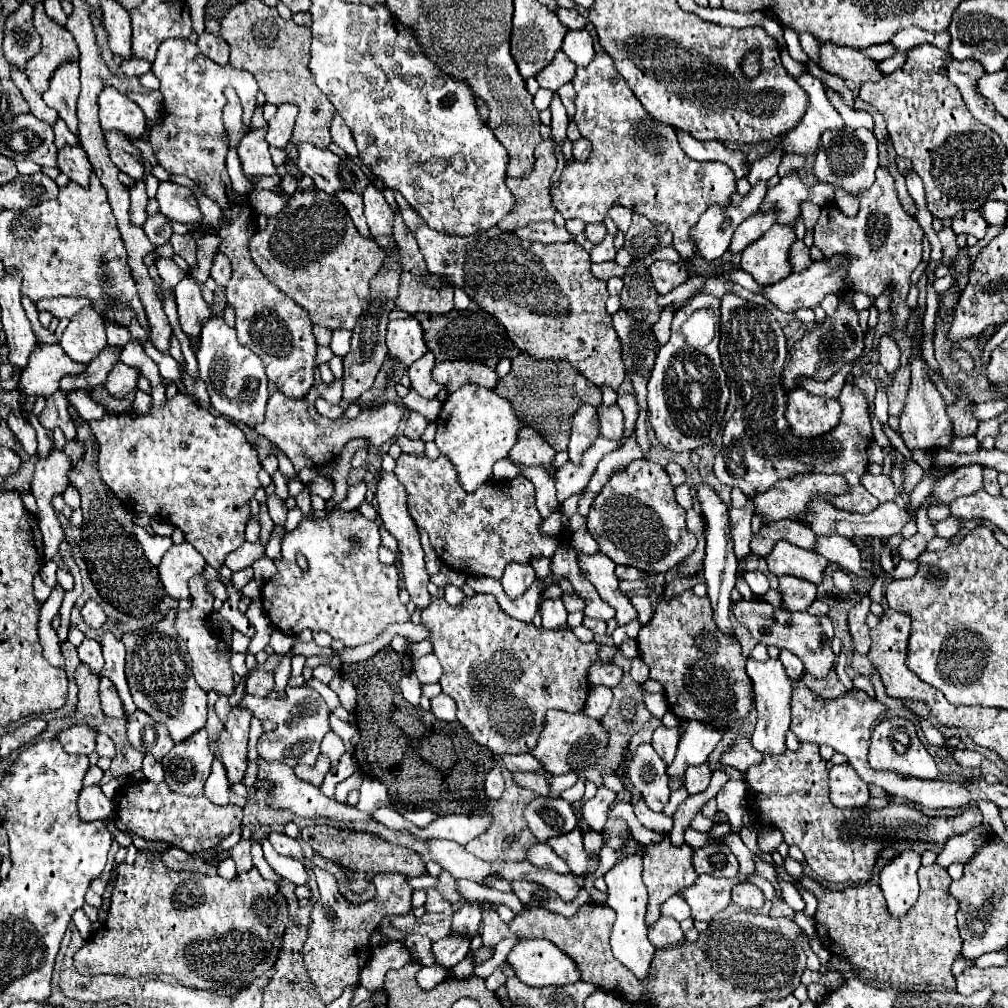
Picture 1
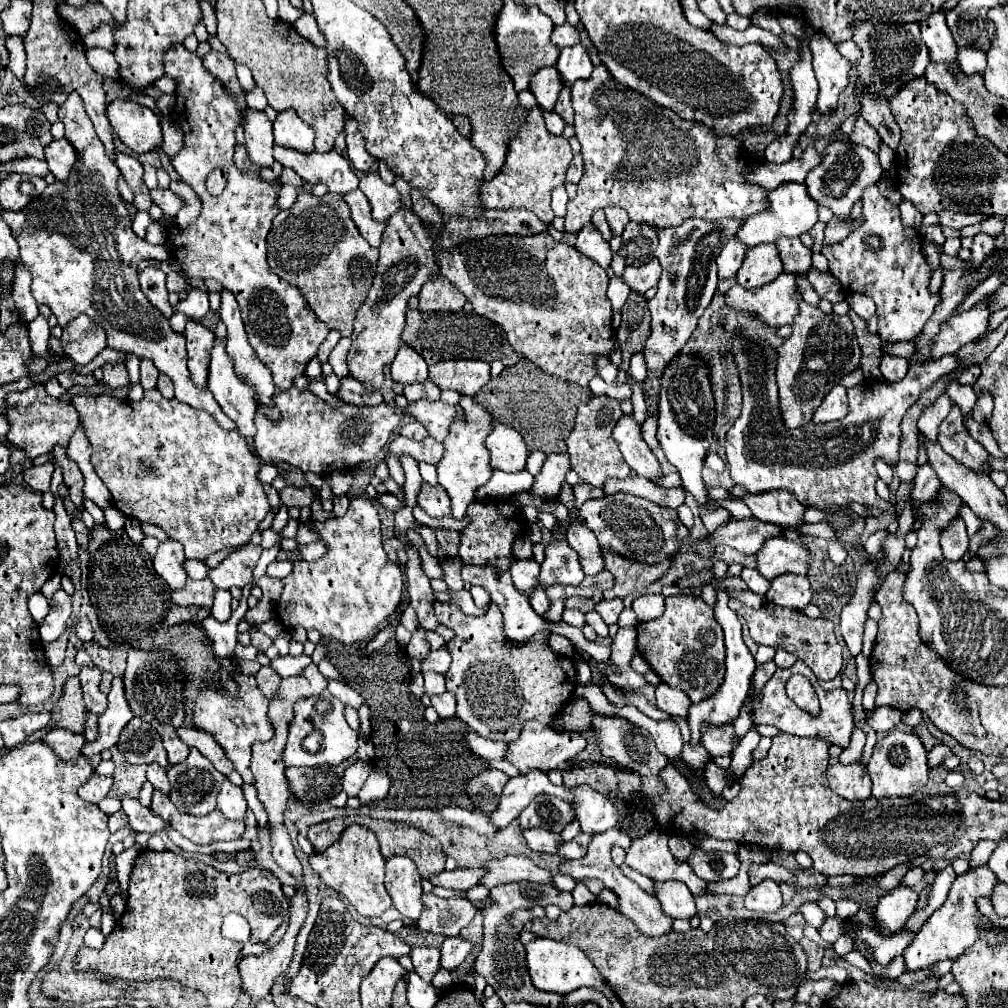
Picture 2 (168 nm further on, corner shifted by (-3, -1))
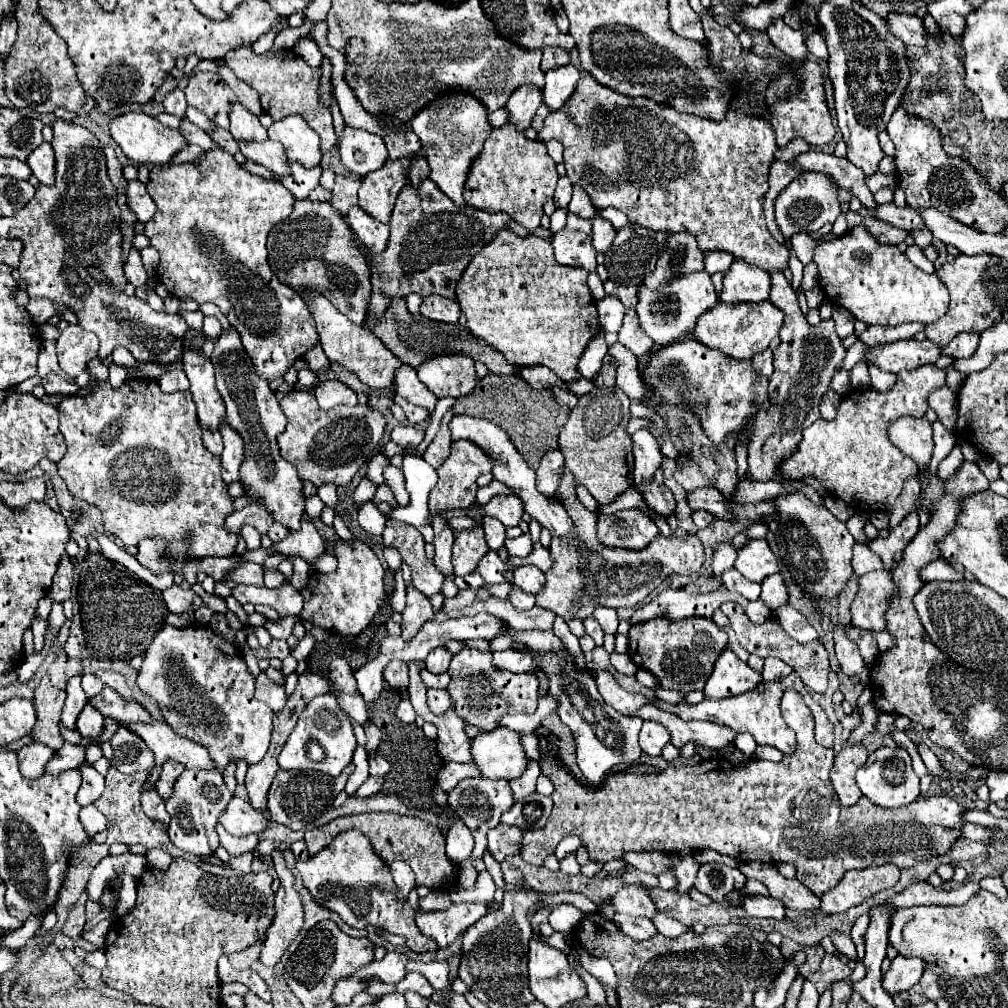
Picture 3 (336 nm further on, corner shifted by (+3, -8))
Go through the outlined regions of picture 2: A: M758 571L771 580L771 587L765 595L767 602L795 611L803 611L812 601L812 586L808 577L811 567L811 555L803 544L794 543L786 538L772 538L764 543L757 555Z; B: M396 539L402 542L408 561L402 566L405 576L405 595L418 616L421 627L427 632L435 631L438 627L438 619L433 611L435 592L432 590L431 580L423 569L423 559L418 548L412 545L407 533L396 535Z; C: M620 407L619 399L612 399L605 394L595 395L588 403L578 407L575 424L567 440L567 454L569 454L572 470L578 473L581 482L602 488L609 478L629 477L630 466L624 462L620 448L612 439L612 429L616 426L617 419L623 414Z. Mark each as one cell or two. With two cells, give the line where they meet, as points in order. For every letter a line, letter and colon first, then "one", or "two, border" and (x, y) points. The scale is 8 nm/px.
A: two, border (805, 575), (786, 572), (771, 580)
B: one
C: one

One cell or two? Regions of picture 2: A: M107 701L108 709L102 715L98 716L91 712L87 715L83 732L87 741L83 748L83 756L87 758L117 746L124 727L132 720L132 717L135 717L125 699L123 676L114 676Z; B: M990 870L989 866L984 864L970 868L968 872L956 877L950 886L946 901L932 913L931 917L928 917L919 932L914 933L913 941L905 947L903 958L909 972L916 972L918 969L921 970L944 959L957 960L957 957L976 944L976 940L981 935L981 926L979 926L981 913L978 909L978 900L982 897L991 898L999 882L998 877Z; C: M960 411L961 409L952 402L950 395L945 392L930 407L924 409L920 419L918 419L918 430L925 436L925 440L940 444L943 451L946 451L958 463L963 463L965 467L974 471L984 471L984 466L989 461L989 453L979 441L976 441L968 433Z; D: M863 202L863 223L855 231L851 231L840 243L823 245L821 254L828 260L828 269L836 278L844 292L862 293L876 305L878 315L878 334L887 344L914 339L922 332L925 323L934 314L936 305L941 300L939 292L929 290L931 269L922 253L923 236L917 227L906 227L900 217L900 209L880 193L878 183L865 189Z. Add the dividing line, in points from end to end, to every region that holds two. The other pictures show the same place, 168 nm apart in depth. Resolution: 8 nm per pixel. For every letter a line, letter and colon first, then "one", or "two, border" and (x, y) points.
A: two, border (99, 716), (97, 718), (97, 737), (92, 742), (86, 742)
B: one
C: two, border (955, 404), (939, 423), (937, 442)
D: one

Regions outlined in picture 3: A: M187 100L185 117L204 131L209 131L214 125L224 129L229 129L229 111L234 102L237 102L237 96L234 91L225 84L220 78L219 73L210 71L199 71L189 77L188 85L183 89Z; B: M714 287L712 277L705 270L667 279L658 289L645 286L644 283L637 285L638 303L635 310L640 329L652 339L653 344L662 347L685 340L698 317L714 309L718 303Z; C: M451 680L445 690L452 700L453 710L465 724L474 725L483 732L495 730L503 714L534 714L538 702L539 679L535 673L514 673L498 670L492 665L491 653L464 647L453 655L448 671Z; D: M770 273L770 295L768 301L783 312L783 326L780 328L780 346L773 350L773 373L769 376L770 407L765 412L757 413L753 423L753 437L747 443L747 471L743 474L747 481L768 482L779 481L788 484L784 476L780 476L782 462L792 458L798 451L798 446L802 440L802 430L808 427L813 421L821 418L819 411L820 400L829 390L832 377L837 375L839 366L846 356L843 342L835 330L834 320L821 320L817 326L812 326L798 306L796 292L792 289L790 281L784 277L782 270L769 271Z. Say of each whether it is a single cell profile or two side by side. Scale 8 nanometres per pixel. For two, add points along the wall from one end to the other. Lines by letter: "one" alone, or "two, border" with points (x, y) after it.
A: two, border (187, 105), (192, 105), (199, 109), (215, 124)
B: one
C: one
D: one

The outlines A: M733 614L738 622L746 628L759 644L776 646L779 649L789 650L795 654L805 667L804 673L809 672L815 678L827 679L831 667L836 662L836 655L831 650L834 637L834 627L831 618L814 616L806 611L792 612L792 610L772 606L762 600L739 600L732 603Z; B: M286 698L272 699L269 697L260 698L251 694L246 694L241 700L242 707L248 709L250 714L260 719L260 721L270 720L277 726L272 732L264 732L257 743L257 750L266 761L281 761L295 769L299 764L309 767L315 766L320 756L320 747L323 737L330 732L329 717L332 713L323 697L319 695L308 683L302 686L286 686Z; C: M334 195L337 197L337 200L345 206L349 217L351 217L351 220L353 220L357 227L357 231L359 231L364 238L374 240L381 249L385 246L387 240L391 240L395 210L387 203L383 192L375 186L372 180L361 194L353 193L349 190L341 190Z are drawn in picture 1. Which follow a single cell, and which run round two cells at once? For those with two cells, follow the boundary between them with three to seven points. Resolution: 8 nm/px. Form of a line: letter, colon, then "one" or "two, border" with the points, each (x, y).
A: one
B: one
C: two, border (360, 194), (363, 203), (363, 215), (368, 229), (374, 235), (383, 234), (390, 236)

